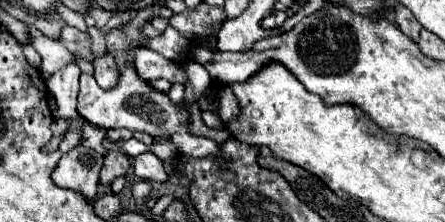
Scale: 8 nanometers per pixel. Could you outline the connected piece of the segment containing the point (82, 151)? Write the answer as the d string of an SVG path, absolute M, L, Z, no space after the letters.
M79 144L59 160L51 178L57 186L77 190L85 198L95 200L101 166L103 156L97 154L93 148Z

